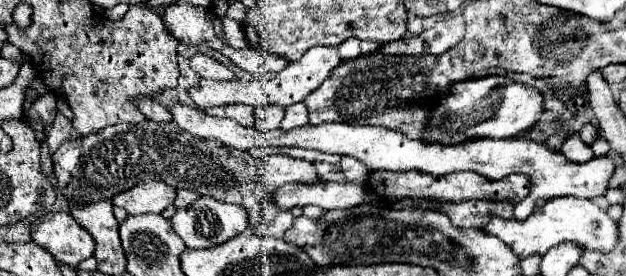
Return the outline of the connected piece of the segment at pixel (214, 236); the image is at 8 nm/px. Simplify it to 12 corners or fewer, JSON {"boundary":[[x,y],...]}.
{"boundary":[[201,196],[171,224],[187,248],[211,248],[249,226],[239,204]]}

